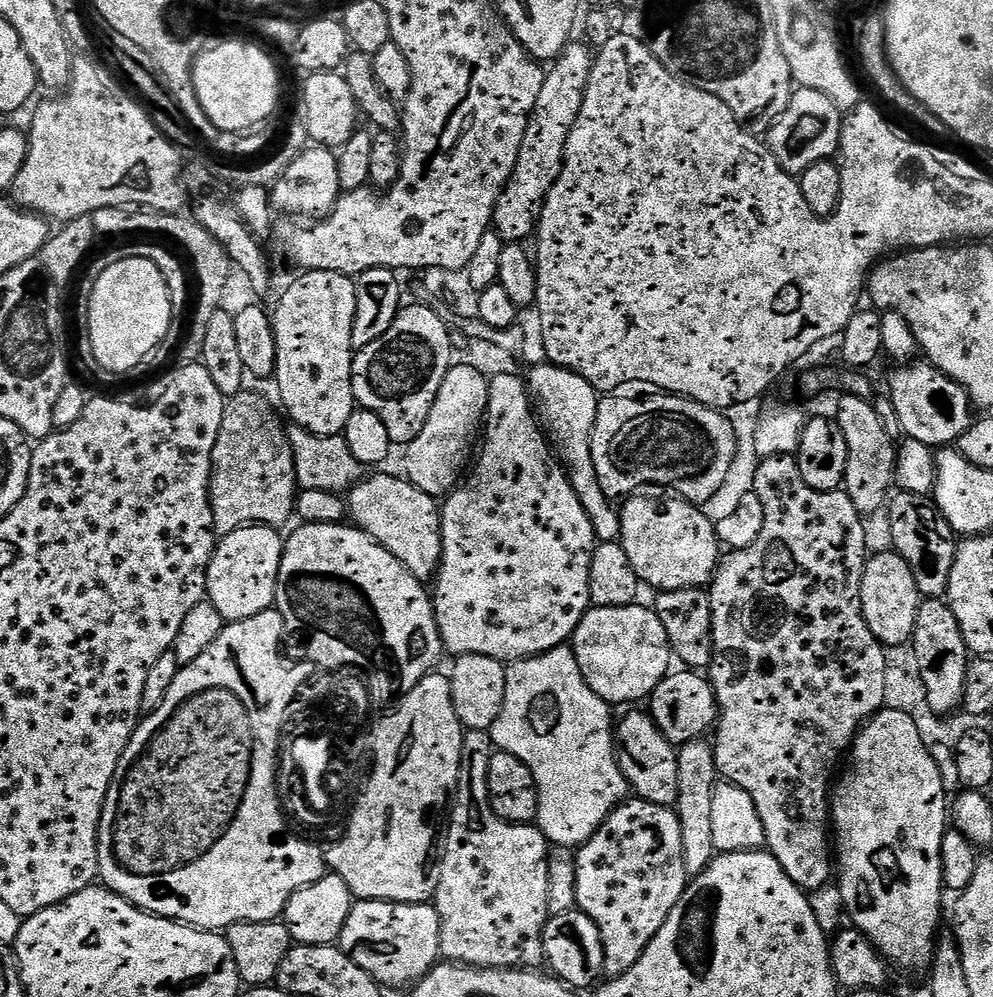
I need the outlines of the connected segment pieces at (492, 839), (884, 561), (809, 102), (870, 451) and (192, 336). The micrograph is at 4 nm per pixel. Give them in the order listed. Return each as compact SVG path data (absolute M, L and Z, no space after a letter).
M482 730L465 731L464 741L462 742L462 758L460 759L460 777L456 783L454 799L450 804L450 816L452 812L452 821L448 824L448 841L443 841L442 852L444 856L440 860L440 877L434 903L438 914L440 915L440 954L445 961L454 964L466 964L469 968L518 968L525 970L536 970L545 963L544 959L544 927L550 915L548 911L548 899L546 898L546 889L550 886L548 881L548 850L549 842L544 837L543 832L536 826L517 826L507 824L505 820L500 820L494 814L494 810L488 801L488 767L490 758L494 751L491 731Z
M895 550L887 551L880 552L877 556L876 553L869 555L864 561L860 597L866 626L870 626L874 638L892 649L911 641L922 597L918 582L914 582L914 574L910 574L910 566L906 566L906 558L899 556Z
M800 86L793 91L786 110L782 110L780 117L768 129L766 143L778 166L791 176L799 177L800 173L814 166L814 162L831 160L839 153L841 127L842 110L829 98L827 91Z
M847 394L839 398L840 405L836 408L834 419L842 430L842 438L846 438L846 474L843 491L847 492L850 502L854 502L861 514L876 512L880 507L881 511L889 503L890 493L894 488L897 445L890 438L890 434L886 434L884 423L878 418L872 400L863 400Z
M103 208L91 215L97 233L104 236L120 236L123 232L165 232L168 236L177 236L194 255L200 259L200 305L196 308L196 317L191 317L190 331L183 337L178 349L180 364L195 364L202 354L202 337L206 334L206 326L210 317L216 313L222 302L222 290L225 289L226 280L230 277L234 265L229 260L224 248L210 233L205 232L195 222L187 222L176 214L165 214L151 210L129 210L128 208Z

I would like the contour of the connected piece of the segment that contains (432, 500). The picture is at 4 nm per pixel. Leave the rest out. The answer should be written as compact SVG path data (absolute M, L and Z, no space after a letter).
M400 474L397 476L365 475L364 479L359 484L355 484L346 496L346 512L350 520L352 516L351 523L365 532L370 539L380 543L390 554L394 554L394 558L398 558L398 562L402 562L406 570L410 570L410 574L414 574L414 578L422 582L431 581L436 575L437 568L440 567L442 554L440 509L441 505L437 497L426 494L426 490L418 490L418 486L414 486Z

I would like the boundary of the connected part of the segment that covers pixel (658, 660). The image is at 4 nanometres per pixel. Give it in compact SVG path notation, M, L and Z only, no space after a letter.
M628 604L626 607L592 607L575 628L570 647L578 658L579 669L587 684L610 706L628 704L651 697L654 689L667 676L672 663L671 648L666 630L659 621L655 609L642 604Z

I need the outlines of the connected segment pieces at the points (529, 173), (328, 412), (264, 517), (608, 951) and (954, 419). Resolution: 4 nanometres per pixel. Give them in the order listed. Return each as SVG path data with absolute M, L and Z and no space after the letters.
M568 43L545 71L542 90L534 102L534 110L528 119L518 162L496 203L492 223L494 231L505 242L527 241L527 236L529 235L529 239L537 231L546 198L562 174L566 142L582 110L584 91L590 82L594 59L593 49L587 43L584 43L585 45L576 43Z
M305 271L280 296L274 308L272 328L276 332L276 374L281 386L283 411L295 427L304 428L319 436L338 436L343 433L350 414L358 405L352 392L352 327L356 309L356 281L337 272Z
M245 391L231 397L223 405L218 442L214 442L212 451L212 483L208 486L217 537L239 528L248 528L251 524L264 524L268 528L279 529L280 524L293 519L298 495L294 454L288 441L285 421L280 421L276 416L277 409L268 405L265 398Z
M639 798L625 799L617 804L612 812L609 812L600 829L586 843L580 845L576 852L576 906L579 911L589 916L594 922L594 926L598 926L598 934L602 938L602 950L604 951L605 977L611 978L626 974L626 970L630 970L630 966L634 966L634 962L638 962L638 958L642 958L642 954L646 950L646 946L650 946L654 934L658 934L658 930L662 930L666 918L670 918L670 910L674 910L674 906L678 906L678 898L682 898L689 879L686 866L682 862L682 826L676 817L675 807L658 806L654 802L646 802Z
M908 362L897 368L888 380L886 396L898 414L901 433L933 450L955 445L974 419L974 405L966 389L927 362Z

